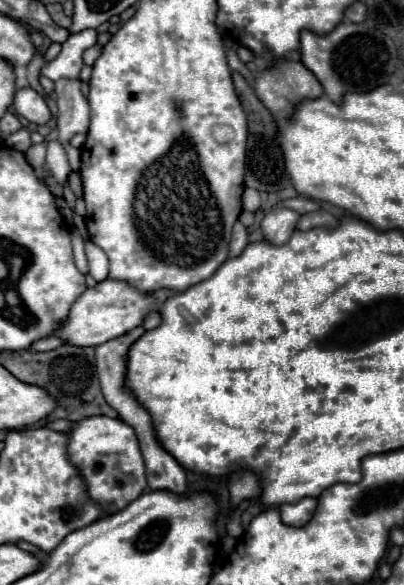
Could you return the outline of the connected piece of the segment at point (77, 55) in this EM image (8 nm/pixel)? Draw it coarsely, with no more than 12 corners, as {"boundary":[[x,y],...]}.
{"boundary":[[96,31],[72,33],[60,55],[42,67],[58,81],[80,75],[82,53],[96,43]]}

